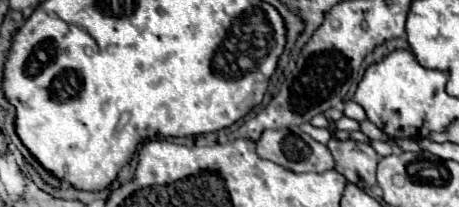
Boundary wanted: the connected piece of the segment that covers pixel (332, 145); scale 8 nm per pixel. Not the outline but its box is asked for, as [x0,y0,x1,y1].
[328,138,380,188]

